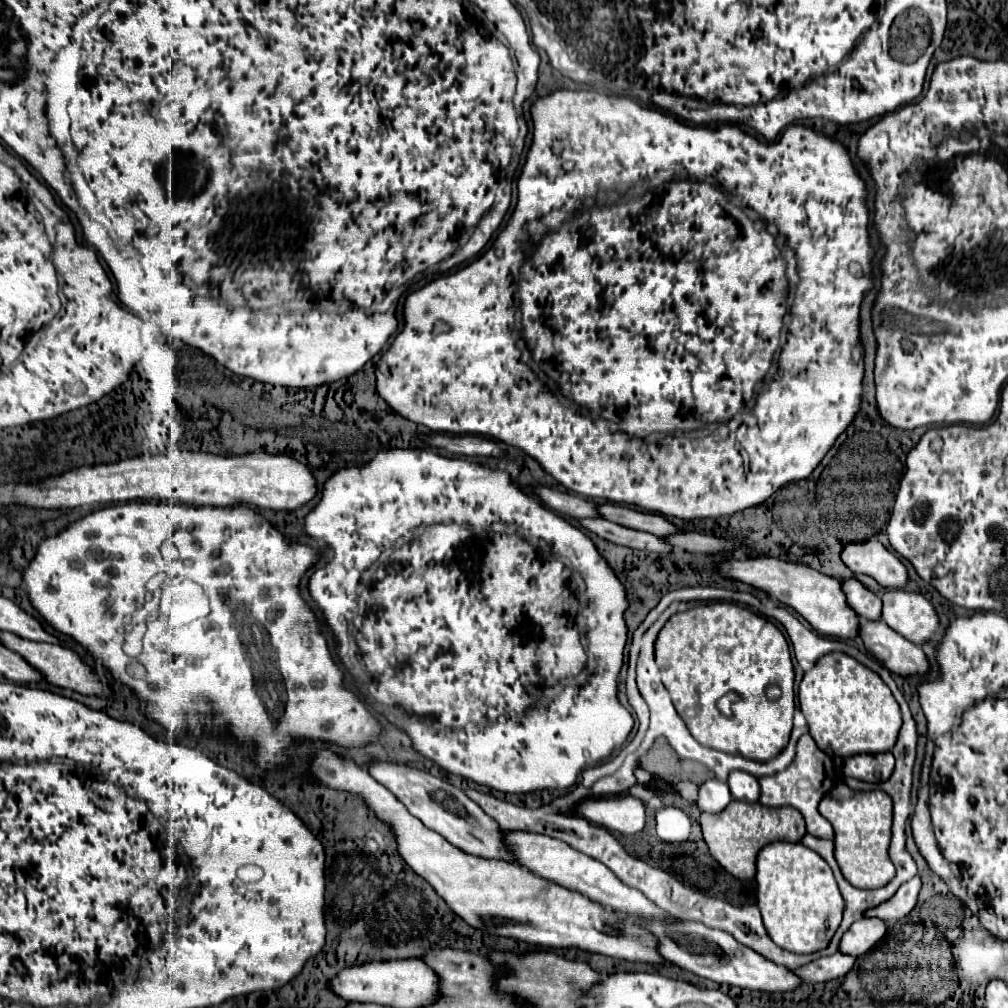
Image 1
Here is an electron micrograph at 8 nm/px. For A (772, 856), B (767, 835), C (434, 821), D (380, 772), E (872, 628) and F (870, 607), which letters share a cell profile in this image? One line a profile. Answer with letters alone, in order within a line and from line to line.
A
B
C D
E
F

